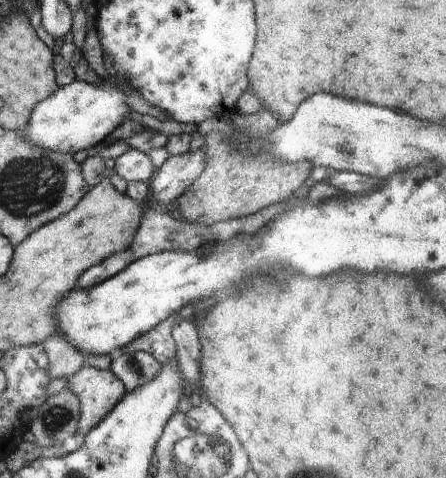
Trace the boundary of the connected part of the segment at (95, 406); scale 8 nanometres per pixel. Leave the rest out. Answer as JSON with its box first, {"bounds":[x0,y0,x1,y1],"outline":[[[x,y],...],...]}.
{"bounds":[67,366,126,437],"outline":[[[84,366],[67,381],[80,404],[76,433],[79,437],[93,431],[126,396],[122,379],[111,371]]]}

